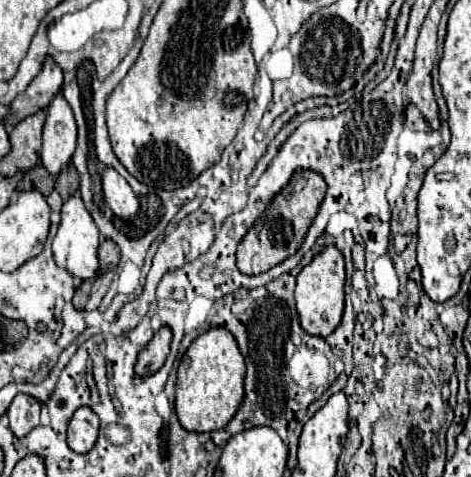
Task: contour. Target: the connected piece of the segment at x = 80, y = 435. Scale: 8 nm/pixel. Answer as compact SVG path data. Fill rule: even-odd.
M83 406L79 408L71 422L69 422L69 430L67 430L67 444L73 452L77 454L85 454L89 452L95 442L97 442L97 432L99 432L99 418L97 414Z

